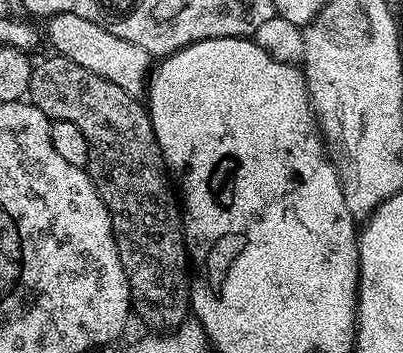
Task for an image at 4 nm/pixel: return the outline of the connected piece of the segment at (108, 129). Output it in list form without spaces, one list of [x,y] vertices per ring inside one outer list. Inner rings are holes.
[[[55,53],[49,56],[49,59],[33,66],[27,98],[43,115],[47,115],[49,120],[74,121],[74,125],[82,129],[82,137],[86,137],[88,146],[86,170],[96,186],[98,197],[102,197],[112,222],[118,257],[130,285],[135,318],[137,315],[148,326],[149,332],[174,331],[190,315],[190,256],[188,245],[184,241],[182,207],[170,178],[168,164],[165,163],[164,154],[158,145],[158,137],[154,133],[147,106],[137,96],[126,93],[126,89],[118,89],[114,81],[106,81],[106,77],[90,73],[90,69],[82,69],[82,65],[70,61],[70,57]]]

